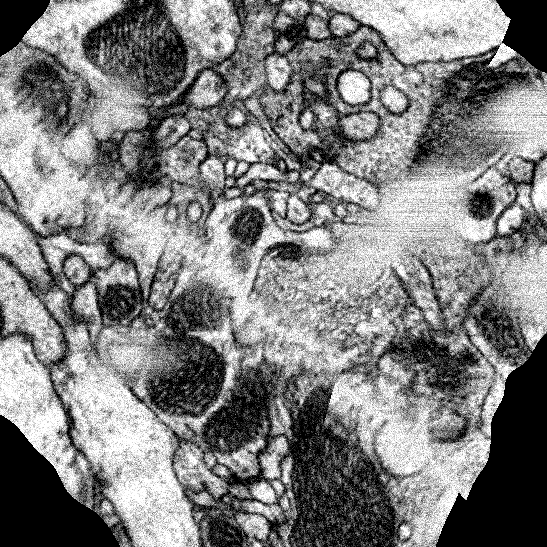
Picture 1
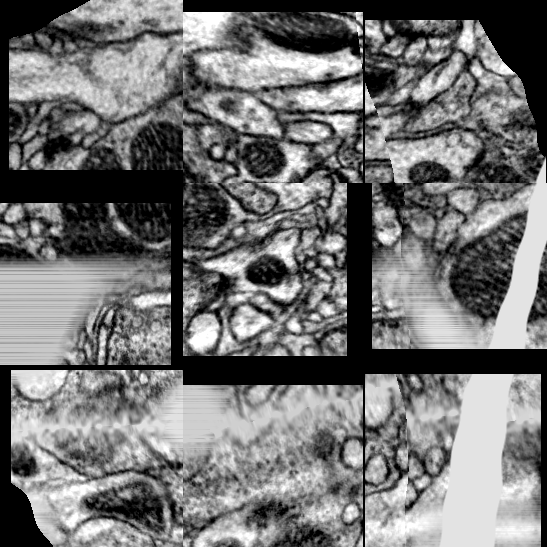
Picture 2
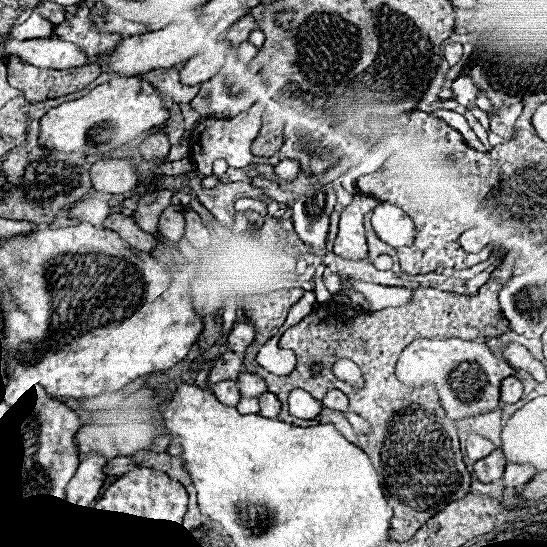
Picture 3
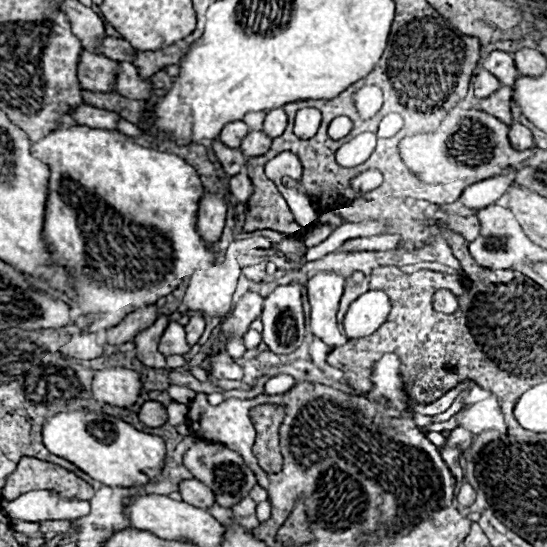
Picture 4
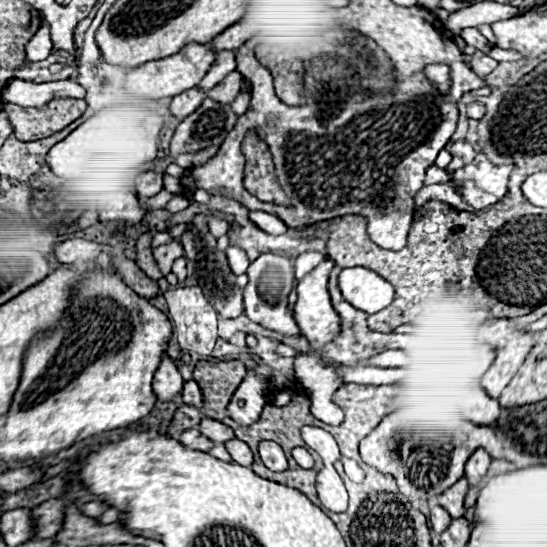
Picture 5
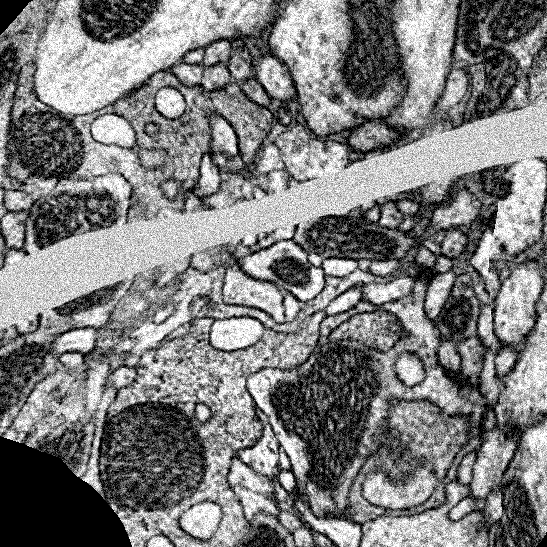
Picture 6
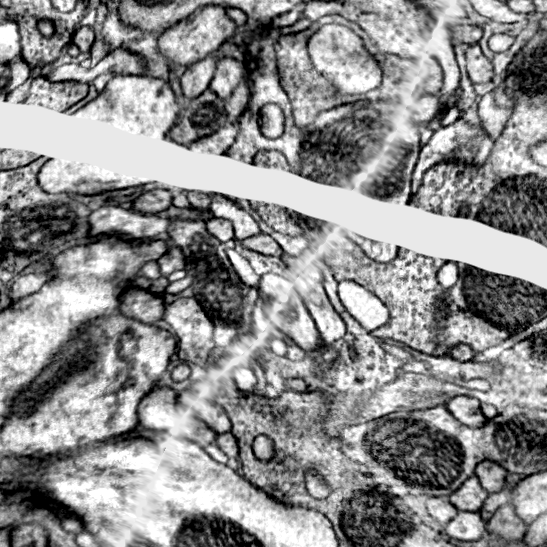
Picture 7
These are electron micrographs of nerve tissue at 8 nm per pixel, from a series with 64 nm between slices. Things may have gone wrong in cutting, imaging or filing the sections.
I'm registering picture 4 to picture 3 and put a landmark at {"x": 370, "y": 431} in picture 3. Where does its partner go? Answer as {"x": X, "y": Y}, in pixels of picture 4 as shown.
{"x": 377, "y": 96}

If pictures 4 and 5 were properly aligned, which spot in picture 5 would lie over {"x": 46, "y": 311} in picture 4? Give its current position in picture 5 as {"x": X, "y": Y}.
{"x": 25, "y": 268}

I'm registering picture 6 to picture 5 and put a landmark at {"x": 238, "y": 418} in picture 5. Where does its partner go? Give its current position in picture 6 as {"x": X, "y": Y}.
{"x": 210, "y": 107}

